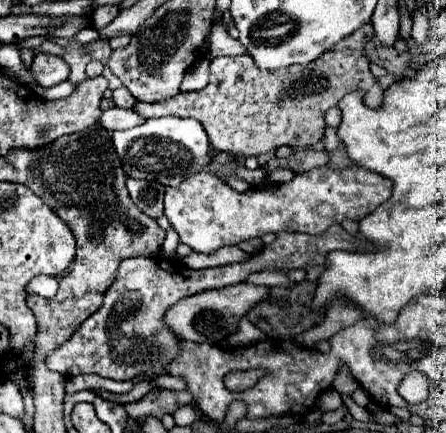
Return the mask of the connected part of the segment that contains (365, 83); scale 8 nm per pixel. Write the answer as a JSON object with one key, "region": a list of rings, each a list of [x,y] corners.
{"region":[[[331,49],[325,51],[321,57],[311,61],[309,65],[289,65],[285,69],[277,71],[261,71],[255,67],[249,55],[239,55],[239,57],[217,57],[211,61],[209,67],[209,85],[201,91],[191,91],[191,93],[179,93],[167,101],[159,101],[157,105],[141,105],[141,101],[135,103],[135,111],[147,119],[151,117],[193,117],[197,119],[209,139],[211,145],[217,151],[231,153],[235,165],[241,165],[247,157],[251,155],[261,155],[269,153],[271,149],[277,149],[281,145],[289,145],[293,149],[307,149],[313,147],[317,141],[321,141],[323,131],[325,131],[325,113],[335,107],[345,95],[351,91],[361,89],[365,93],[365,105],[369,109],[379,109],[383,105],[383,89],[379,87],[377,79],[369,71],[369,61],[355,49]]]}

